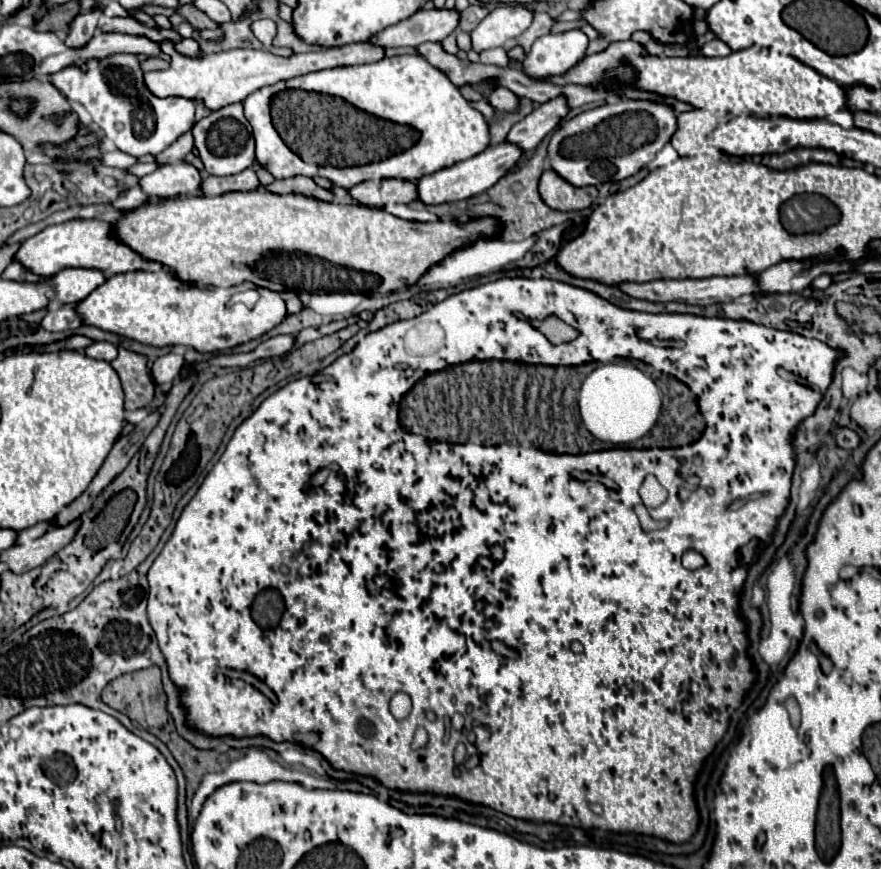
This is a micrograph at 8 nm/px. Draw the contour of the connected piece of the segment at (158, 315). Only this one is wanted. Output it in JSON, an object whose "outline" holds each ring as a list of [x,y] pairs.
{"outline":[[[160,270],[160,272],[126,272],[126,274],[116,274],[110,276],[110,280],[106,280],[106,284],[102,284],[102,288],[98,288],[98,292],[92,292],[86,300],[82,300],[82,304],[76,304],[78,314],[82,316],[84,324],[132,338],[136,342],[148,344],[148,346],[190,346],[202,354],[212,354],[212,352],[222,352],[228,348],[234,348],[238,344],[256,340],[260,336],[264,336],[266,332],[270,332],[274,326],[278,326],[284,318],[286,318],[286,302],[280,298],[278,292],[266,290],[266,288],[258,288],[260,292],[260,300],[254,306],[254,310],[233,310],[228,307],[228,300],[232,298],[232,294],[250,288],[250,282],[244,282],[242,286],[232,286],[232,288],[198,288],[192,282],[184,282],[178,280],[178,276],[172,270]]]}

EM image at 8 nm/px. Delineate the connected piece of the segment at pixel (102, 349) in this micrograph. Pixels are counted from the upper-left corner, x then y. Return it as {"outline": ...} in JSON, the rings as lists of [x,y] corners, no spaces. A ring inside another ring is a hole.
{"outline":[[[92,342],[86,350],[84,350],[86,356],[90,358],[98,358],[98,360],[106,360],[106,362],[112,362],[114,356],[118,354],[116,346],[110,344],[110,342]]]}

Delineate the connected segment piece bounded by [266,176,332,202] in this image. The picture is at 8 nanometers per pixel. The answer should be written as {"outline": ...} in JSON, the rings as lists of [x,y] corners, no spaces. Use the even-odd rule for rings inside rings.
{"outline":[[[294,176],[294,178],[284,178],[284,180],[274,180],[272,184],[266,186],[266,190],[274,192],[274,194],[302,194],[302,196],[310,196],[310,198],[324,200],[324,202],[332,200],[332,192],[316,186],[314,180],[308,178],[308,176]]]}

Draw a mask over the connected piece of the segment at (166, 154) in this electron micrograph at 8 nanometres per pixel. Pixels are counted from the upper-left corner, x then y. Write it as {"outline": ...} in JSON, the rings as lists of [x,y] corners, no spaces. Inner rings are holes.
{"outline":[[[188,132],[186,136],[180,136],[170,148],[166,148],[164,152],[160,152],[156,156],[156,164],[158,166],[166,166],[166,164],[174,164],[174,162],[182,162],[184,156],[192,150],[194,146],[194,140],[192,140],[192,134]]]}

